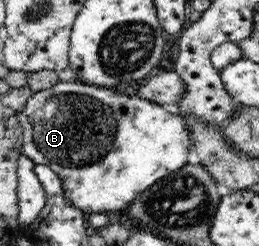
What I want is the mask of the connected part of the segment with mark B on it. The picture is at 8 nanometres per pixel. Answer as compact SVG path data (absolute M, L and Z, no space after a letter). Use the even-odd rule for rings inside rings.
M80 81L60 82L50 89L35 92L17 113L23 129L23 155L31 158L36 165L50 167L63 182L65 198L83 213L105 214L124 209L163 176L188 164L191 140L187 120L181 114L175 114L175 109L171 110L159 102L117 95L117 91L114 93Z

